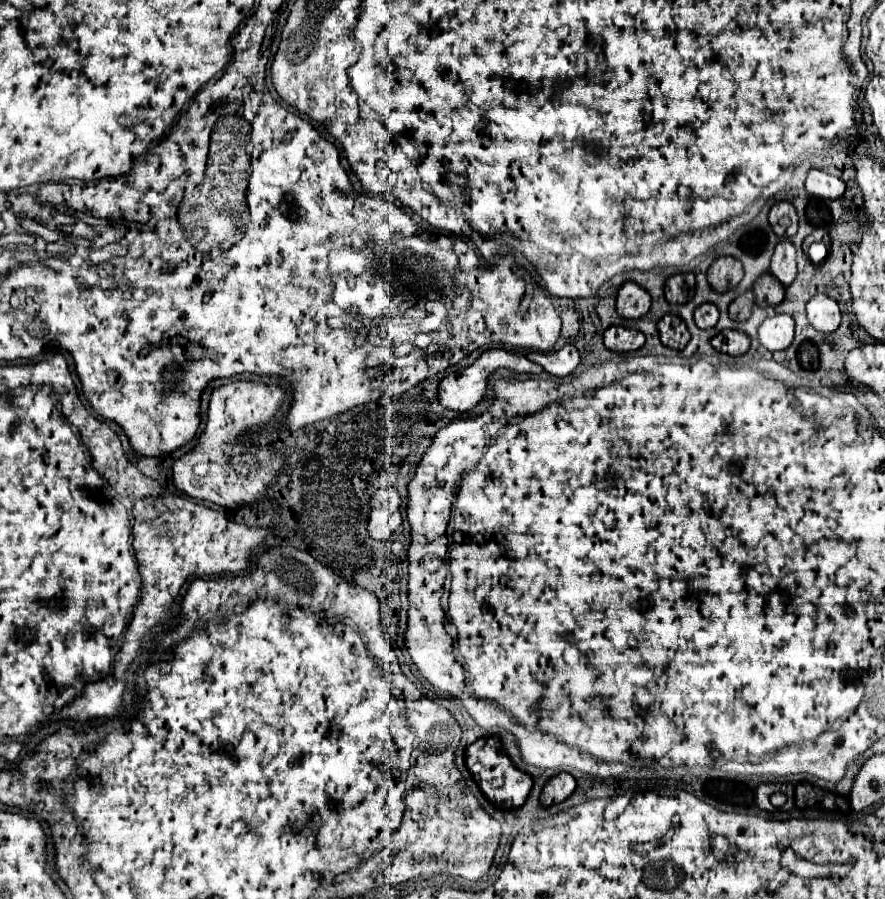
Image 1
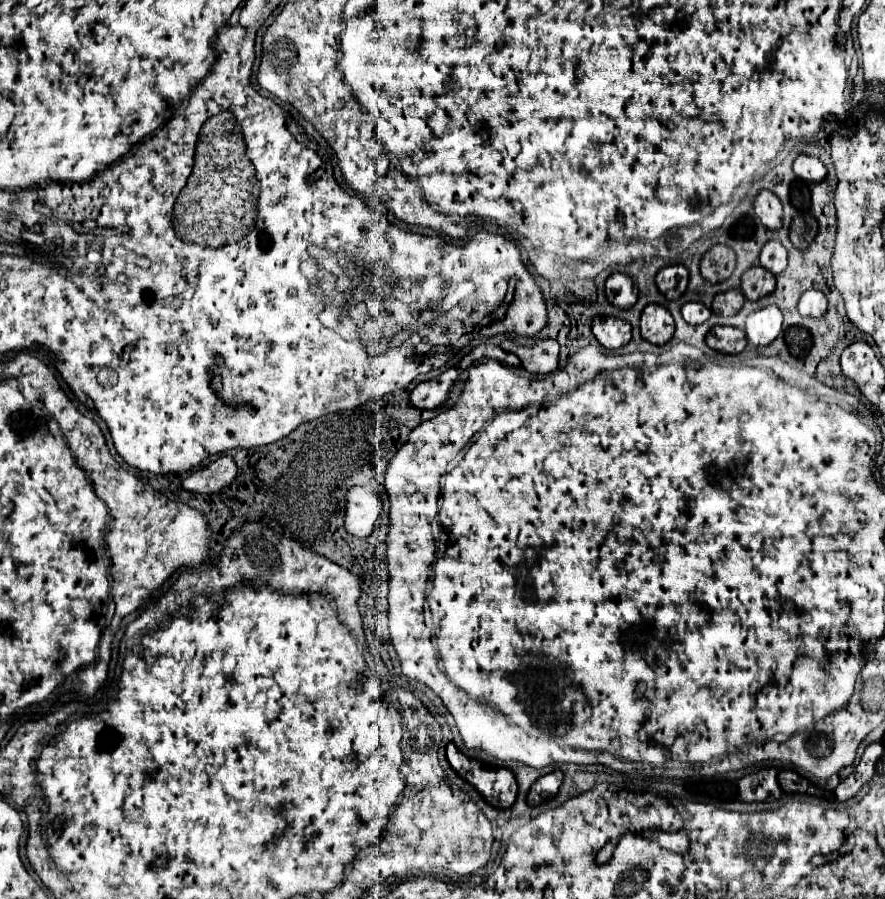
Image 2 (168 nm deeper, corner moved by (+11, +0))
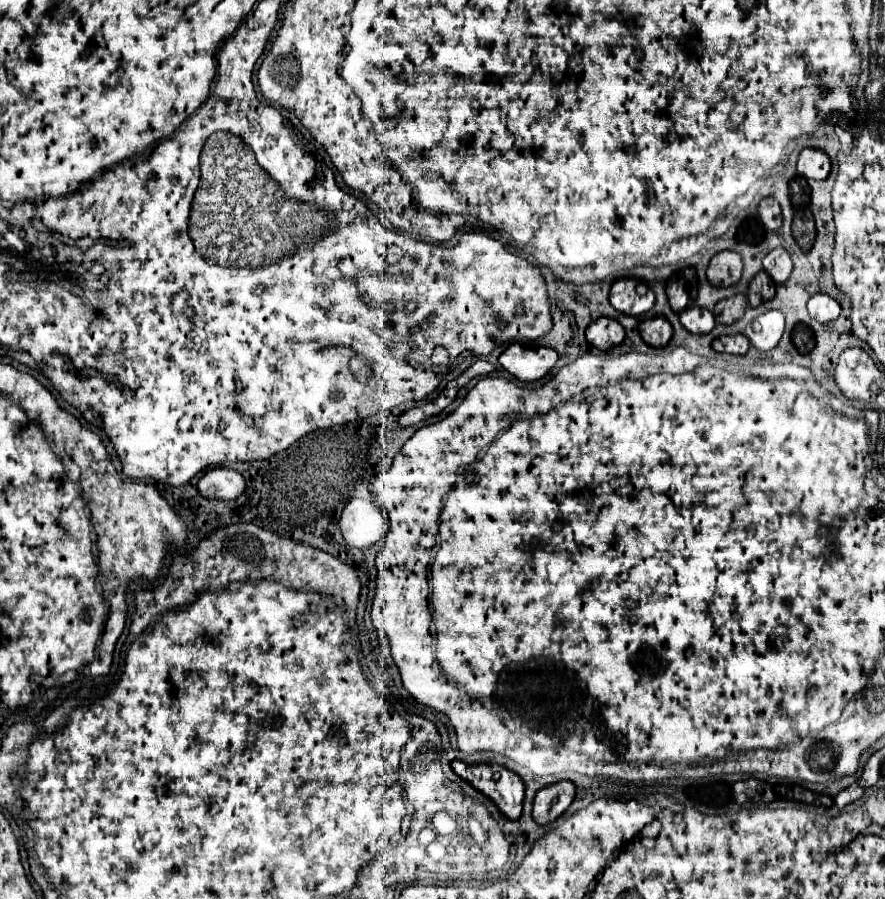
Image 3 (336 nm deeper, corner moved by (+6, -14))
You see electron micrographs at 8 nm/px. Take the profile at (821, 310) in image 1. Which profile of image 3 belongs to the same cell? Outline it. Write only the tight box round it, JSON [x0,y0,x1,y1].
[808,294,840,322]

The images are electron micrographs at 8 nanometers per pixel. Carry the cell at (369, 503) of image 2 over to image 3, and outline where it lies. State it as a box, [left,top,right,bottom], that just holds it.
[338,498,386,550]

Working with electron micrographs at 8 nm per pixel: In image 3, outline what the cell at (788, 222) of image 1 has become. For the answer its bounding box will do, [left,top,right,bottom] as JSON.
[758,196,782,230]

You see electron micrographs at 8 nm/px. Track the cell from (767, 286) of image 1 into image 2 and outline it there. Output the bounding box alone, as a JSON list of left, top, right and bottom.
[741,266,775,302]

